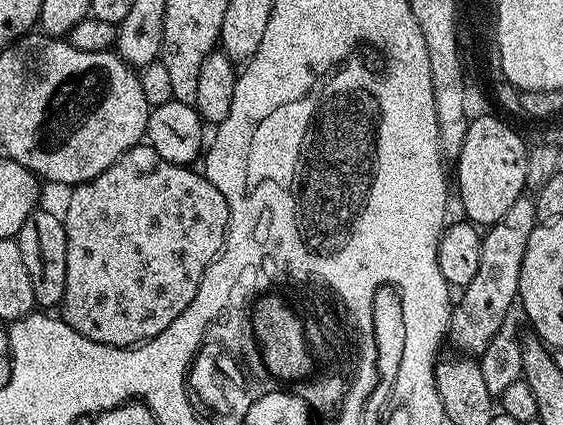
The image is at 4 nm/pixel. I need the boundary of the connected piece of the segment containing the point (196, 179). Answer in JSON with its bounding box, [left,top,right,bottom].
[60,142,230,348]

